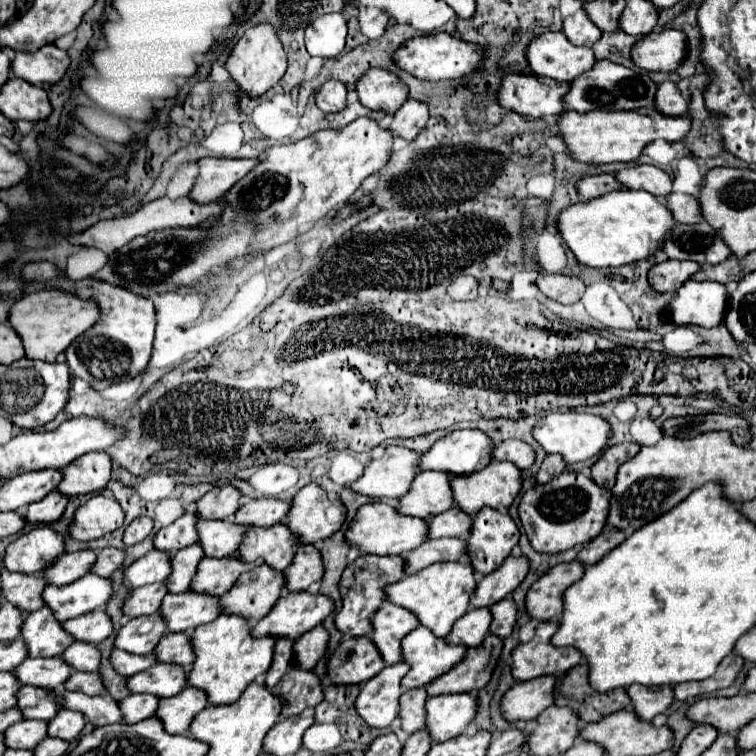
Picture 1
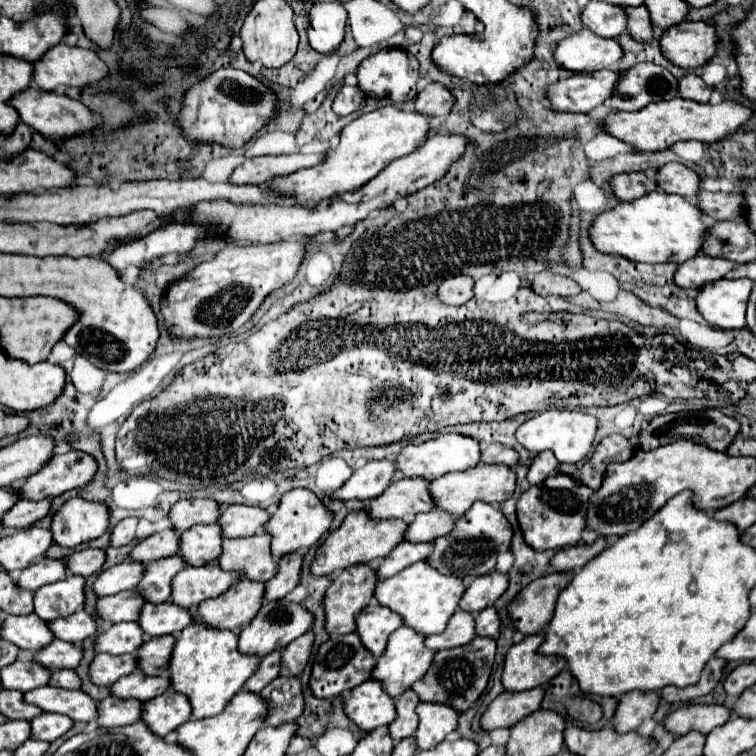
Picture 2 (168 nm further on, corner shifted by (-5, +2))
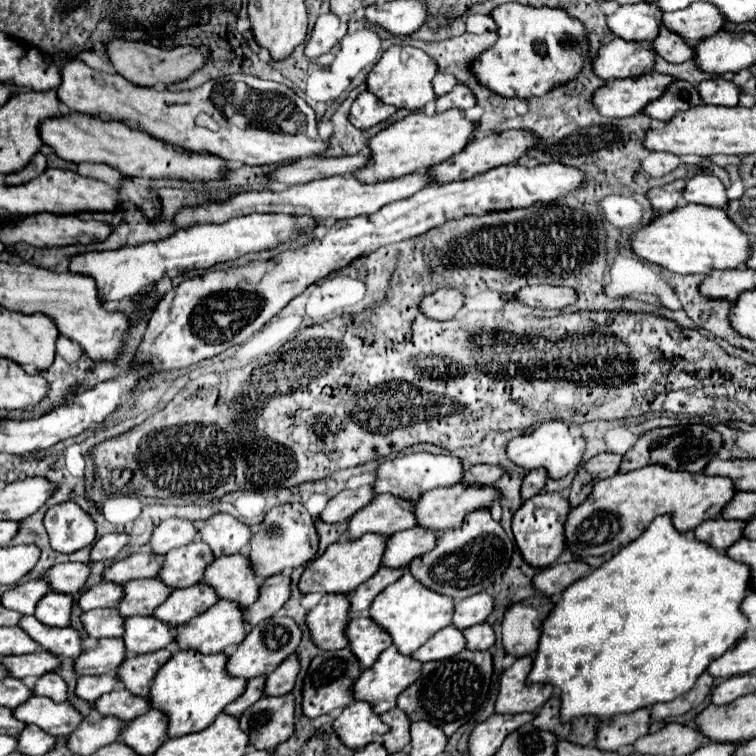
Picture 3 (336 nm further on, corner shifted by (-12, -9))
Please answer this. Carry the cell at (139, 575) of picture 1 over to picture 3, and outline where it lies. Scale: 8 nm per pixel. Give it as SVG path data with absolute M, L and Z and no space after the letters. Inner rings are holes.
M100 582L92 588L88 588L80 598L78 598L78 606L82 612L94 610L94 608L116 608L116 604L120 604L122 600L122 586L114 584L114 582Z

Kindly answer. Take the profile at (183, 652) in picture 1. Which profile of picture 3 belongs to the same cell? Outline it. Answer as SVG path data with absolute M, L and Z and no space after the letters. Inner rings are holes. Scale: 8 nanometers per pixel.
M156 650L150 654L138 654L138 656L126 656L124 664L118 668L116 676L120 676L120 682L128 692L134 696L146 698L150 684L156 676L156 672L168 662L170 650Z

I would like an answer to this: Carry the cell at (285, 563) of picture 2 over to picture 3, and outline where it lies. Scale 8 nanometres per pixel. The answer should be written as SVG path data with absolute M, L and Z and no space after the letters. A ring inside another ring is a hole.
M276 574L266 578L260 584L260 594L256 602L244 608L244 622L256 626L258 622L270 618L274 612L278 612L284 606L288 596L290 596L290 576Z

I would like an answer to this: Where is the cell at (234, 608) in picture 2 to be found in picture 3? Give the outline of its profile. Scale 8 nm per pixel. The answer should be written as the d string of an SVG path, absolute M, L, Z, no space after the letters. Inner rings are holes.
M218 600L204 614L178 626L174 642L180 650L216 654L228 646L238 646L244 636L242 608L230 600Z

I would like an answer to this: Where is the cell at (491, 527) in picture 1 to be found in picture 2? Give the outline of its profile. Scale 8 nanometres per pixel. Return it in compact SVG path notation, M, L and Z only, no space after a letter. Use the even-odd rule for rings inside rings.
M477 501L463 517L457 519L455 529L435 539L435 551L427 559L441 573L453 573L457 577L473 577L473 575L487 575L495 569L497 557L511 547L513 529L507 517L501 513L499 507L489 505L485 501Z

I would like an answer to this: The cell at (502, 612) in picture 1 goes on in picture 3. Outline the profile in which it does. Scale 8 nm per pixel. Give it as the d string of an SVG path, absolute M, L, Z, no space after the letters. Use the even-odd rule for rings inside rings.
M488 622L476 624L472 628L464 630L464 640L466 640L466 650L490 650L494 646L494 630Z

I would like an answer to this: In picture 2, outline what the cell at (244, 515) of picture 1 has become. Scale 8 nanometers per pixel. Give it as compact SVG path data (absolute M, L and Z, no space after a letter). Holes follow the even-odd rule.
M229 505L219 515L223 537L249 537L265 531L269 511L253 505Z

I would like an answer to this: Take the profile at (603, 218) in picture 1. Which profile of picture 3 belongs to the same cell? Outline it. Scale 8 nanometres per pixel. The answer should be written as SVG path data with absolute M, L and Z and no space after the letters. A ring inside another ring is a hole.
M686 204L668 214L660 214L654 222L636 232L630 242L636 256L680 274L710 274L712 270L744 268L752 252L748 234L728 218L726 210L704 204Z

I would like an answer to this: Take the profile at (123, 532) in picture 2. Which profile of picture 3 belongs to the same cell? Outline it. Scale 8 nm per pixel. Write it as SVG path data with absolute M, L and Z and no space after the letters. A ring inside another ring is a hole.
M106 534L100 540L96 540L92 544L90 550L90 560L98 562L98 560L112 560L118 556L118 552L128 544L128 536L126 534Z

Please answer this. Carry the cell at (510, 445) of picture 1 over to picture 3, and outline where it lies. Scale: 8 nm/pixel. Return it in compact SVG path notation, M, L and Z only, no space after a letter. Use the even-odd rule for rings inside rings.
M476 464L472 468L468 468L462 476L460 482L464 484L474 484L474 486L492 486L500 476L504 474L504 470L500 466L488 466L488 464Z

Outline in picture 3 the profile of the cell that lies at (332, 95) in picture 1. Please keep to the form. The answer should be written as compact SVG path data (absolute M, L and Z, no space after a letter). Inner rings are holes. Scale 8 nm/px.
M362 92L352 104L350 122L356 128L366 130L370 126L376 126L376 124L388 120L394 112L396 112L396 106L388 106L388 104L380 102L372 92Z

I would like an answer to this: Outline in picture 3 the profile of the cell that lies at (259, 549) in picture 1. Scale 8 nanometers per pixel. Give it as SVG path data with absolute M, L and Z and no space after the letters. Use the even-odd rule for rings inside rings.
M246 554L216 558L204 570L204 584L212 586L218 598L232 600L242 608L256 602L260 590Z

